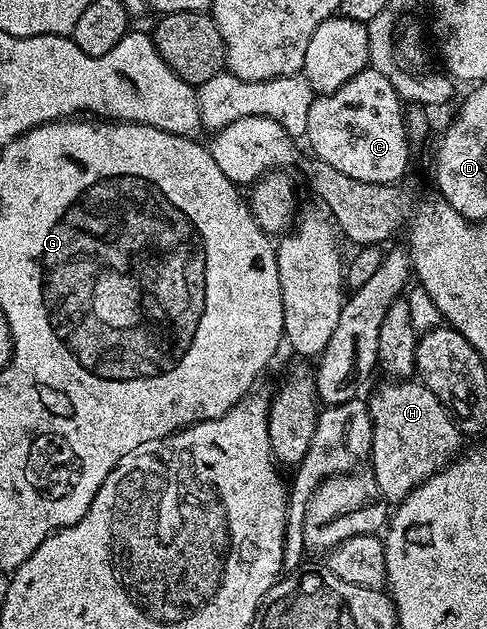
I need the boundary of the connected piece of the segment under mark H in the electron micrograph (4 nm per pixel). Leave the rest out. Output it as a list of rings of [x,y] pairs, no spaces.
[[[399,379],[391,383],[391,389],[379,389],[367,401],[367,409],[371,412],[373,423],[373,439],[371,440],[370,472],[375,474],[375,482],[381,495],[389,503],[405,500],[421,482],[429,479],[460,452],[459,437],[461,429],[450,417],[448,406],[443,405],[433,391],[429,391],[418,380]]]

